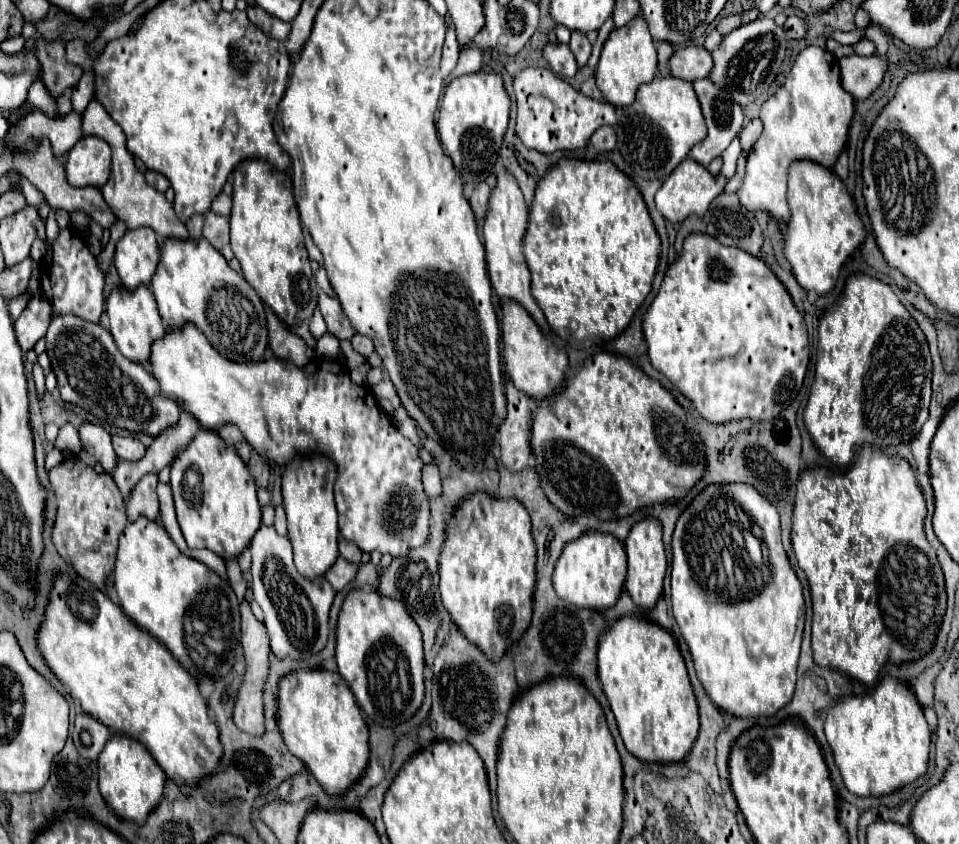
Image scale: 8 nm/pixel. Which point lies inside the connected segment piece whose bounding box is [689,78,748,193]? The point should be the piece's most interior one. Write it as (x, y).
(723, 115)

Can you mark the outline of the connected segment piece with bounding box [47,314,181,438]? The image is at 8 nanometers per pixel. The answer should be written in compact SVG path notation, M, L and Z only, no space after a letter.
M73 314L53 316L47 330L47 354L57 374L61 398L93 412L101 422L107 420L113 426L129 432L145 432L153 438L179 422L179 404L163 398L153 374L141 364L127 360L117 350L113 336L99 324Z

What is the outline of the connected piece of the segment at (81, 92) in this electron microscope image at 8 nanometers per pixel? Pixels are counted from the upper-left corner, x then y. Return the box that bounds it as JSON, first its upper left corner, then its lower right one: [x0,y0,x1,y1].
[72,72,94,114]

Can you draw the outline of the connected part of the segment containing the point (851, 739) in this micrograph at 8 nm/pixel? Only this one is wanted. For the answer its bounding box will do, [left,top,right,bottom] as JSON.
[825,677,931,796]

